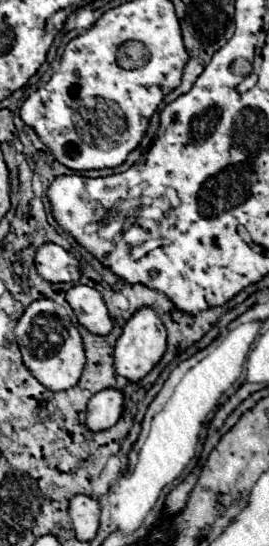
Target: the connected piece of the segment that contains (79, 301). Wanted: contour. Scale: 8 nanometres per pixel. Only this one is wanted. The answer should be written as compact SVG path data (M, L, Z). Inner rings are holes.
M73 285L67 291L67 301L73 307L79 323L87 327L95 335L107 335L111 333L113 321L107 311L107 305L101 297L101 293L87 285Z

